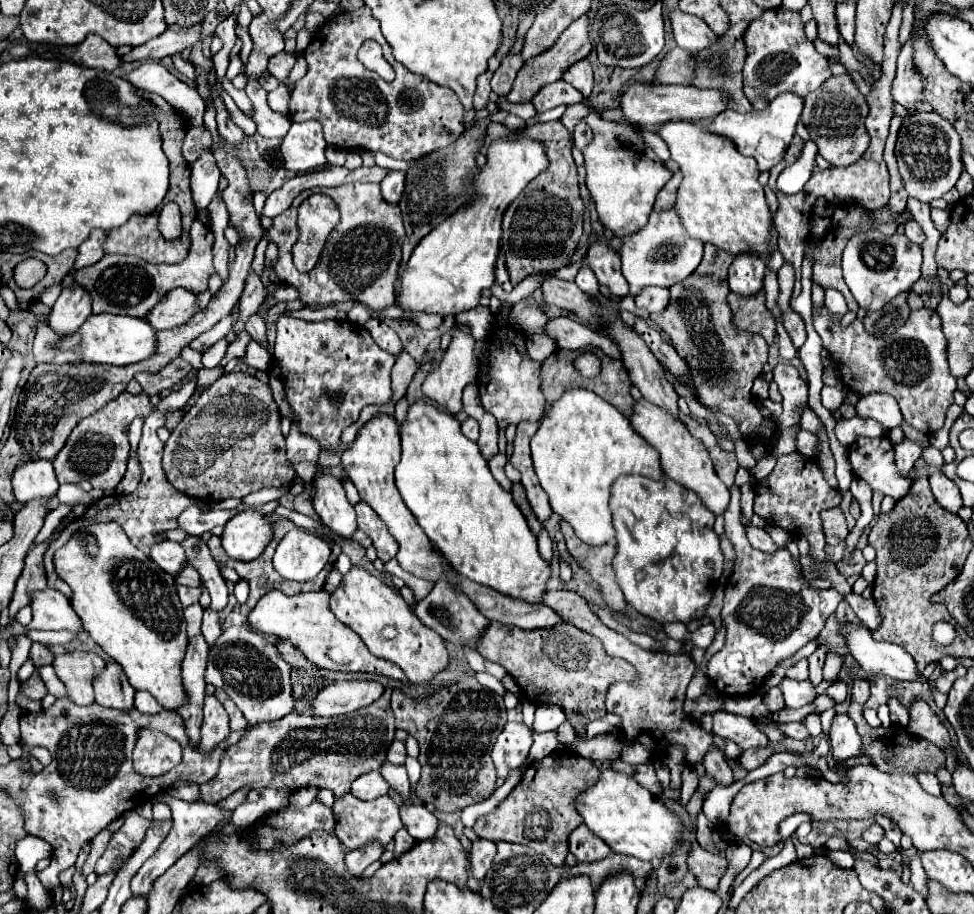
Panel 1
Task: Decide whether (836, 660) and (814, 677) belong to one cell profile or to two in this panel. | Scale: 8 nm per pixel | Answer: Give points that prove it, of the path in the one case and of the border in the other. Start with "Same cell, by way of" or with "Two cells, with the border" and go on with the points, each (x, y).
Two cells, with the border (823, 680), (822, 670), (826, 661), (826, 656), (828, 654)

